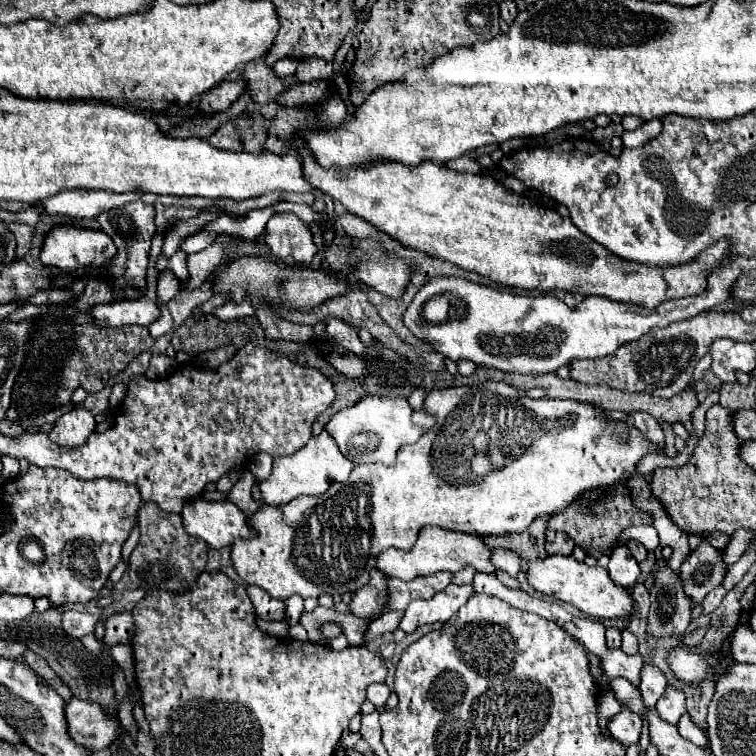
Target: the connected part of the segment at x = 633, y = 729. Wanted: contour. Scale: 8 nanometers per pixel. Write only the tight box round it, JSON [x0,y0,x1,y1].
[607,710,641,746]

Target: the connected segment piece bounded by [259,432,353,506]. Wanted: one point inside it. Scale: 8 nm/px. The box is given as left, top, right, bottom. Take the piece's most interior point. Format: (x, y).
(310, 471)

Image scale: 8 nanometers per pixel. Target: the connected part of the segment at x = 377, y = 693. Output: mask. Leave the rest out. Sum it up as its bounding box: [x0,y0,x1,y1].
[367,682,389,708]

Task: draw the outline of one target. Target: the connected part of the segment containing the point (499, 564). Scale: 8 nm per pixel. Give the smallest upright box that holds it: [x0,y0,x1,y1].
[493,548,521,576]

